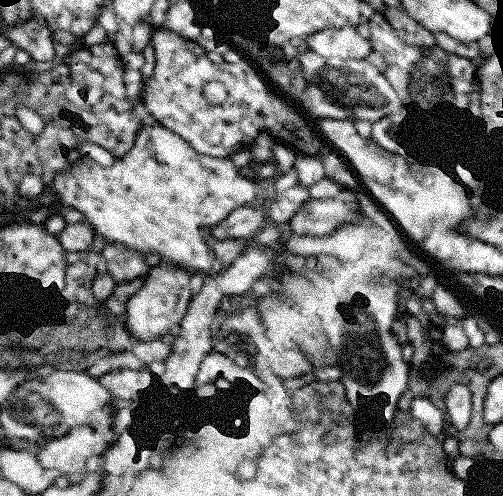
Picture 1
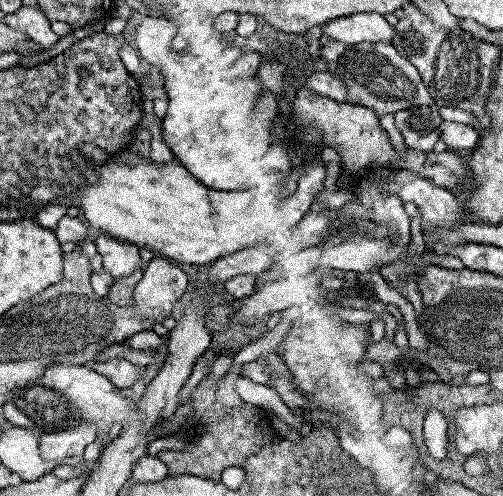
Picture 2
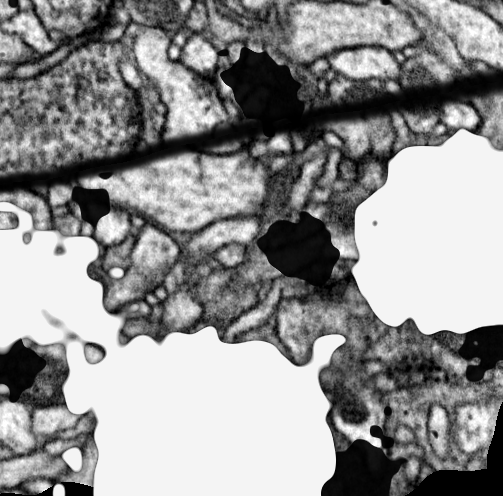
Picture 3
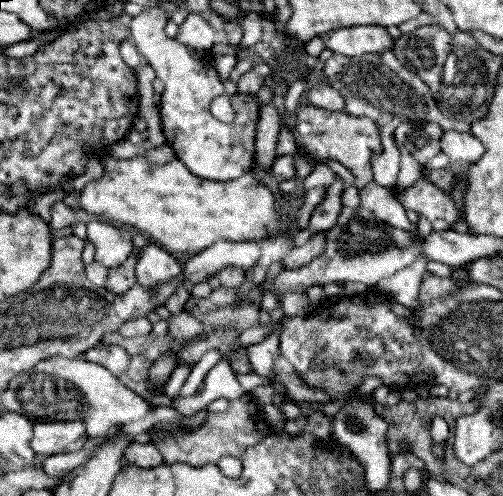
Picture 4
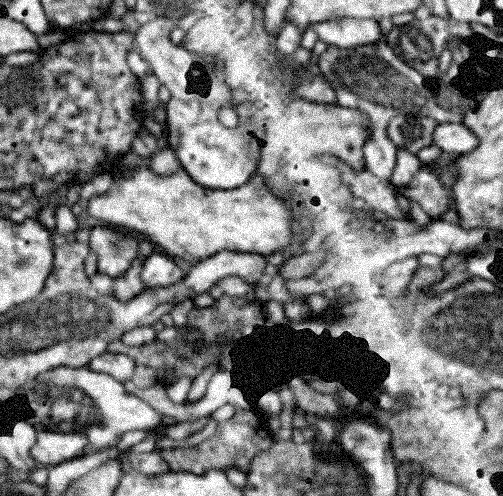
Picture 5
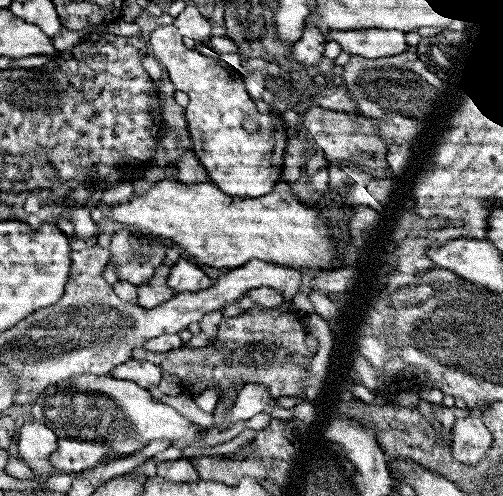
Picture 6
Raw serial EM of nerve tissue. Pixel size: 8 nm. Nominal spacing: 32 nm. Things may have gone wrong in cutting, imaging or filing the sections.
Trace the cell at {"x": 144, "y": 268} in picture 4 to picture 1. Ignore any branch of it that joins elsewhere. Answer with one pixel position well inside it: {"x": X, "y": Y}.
{"x": 152, "y": 312}

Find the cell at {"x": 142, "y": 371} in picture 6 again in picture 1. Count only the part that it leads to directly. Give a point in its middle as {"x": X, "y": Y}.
{"x": 123, "y": 384}

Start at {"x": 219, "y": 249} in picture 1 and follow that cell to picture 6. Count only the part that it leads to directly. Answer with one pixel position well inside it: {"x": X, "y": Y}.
{"x": 264, "y": 297}

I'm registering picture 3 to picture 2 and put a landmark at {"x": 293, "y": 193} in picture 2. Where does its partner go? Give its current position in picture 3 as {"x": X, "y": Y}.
{"x": 297, "y": 178}

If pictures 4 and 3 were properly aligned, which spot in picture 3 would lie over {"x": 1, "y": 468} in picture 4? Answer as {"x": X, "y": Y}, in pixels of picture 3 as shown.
{"x": 0, "y": 454}

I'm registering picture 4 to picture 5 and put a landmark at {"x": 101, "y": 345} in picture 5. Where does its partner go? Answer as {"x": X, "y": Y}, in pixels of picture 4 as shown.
{"x": 96, "y": 337}

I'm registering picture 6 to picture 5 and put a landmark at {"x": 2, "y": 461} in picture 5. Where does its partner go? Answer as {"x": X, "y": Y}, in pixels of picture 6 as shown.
{"x": 22, "y": 467}

